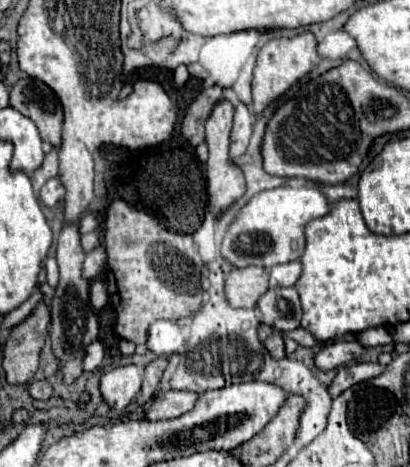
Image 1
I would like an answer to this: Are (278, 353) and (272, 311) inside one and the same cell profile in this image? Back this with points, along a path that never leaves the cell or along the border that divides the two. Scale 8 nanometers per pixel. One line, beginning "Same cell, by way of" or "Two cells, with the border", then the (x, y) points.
Two cells, with the border (262, 322), (264, 324), (269, 324), (270, 326), (273, 326), (276, 330), (279, 330), (281, 331), (281, 333), (284, 334)

